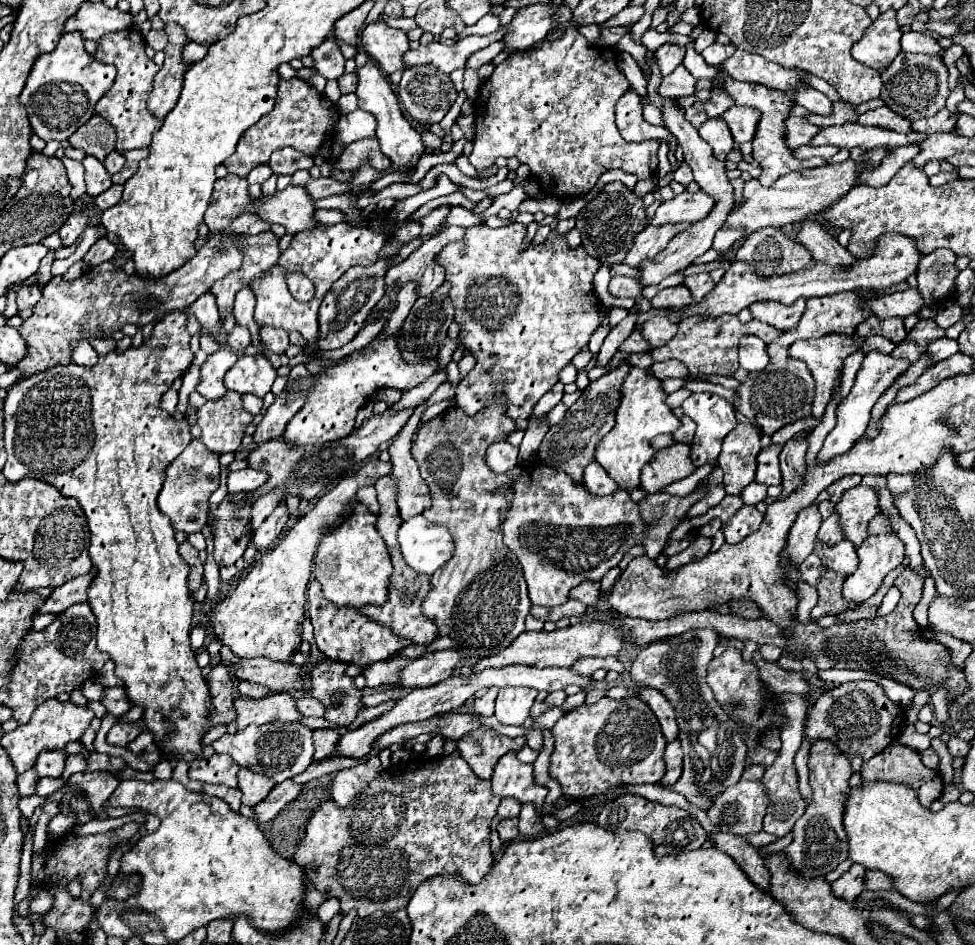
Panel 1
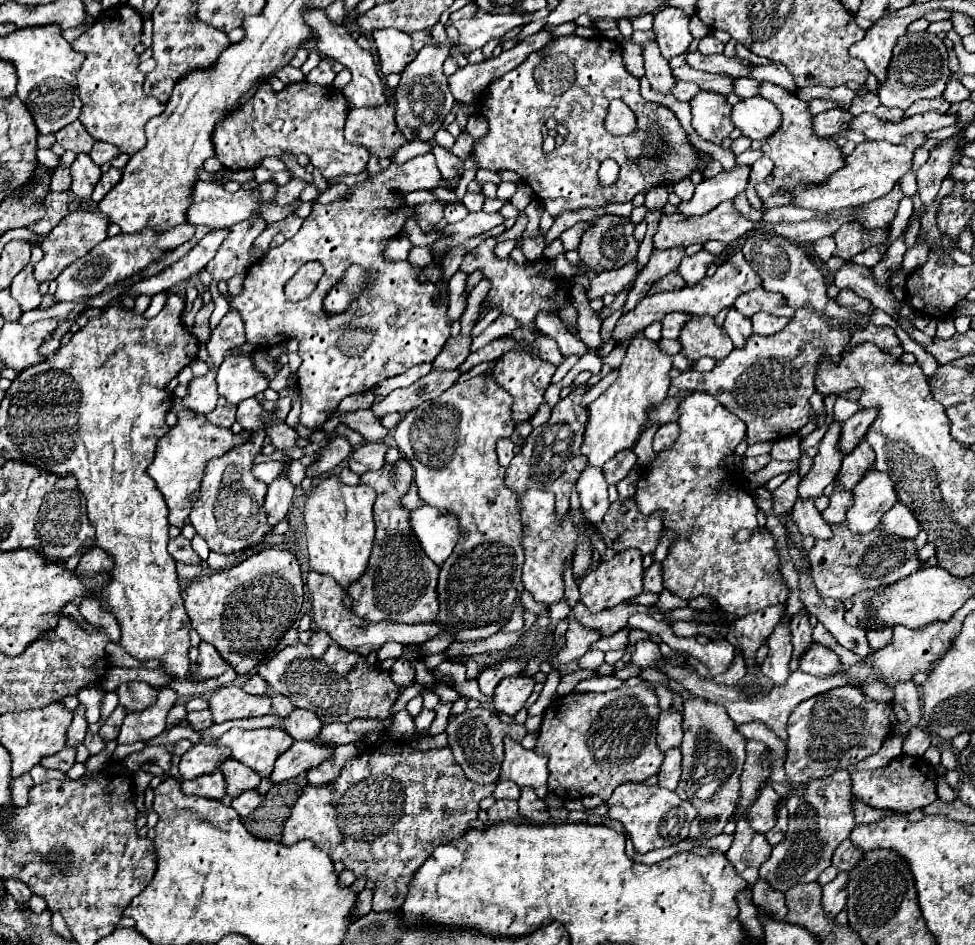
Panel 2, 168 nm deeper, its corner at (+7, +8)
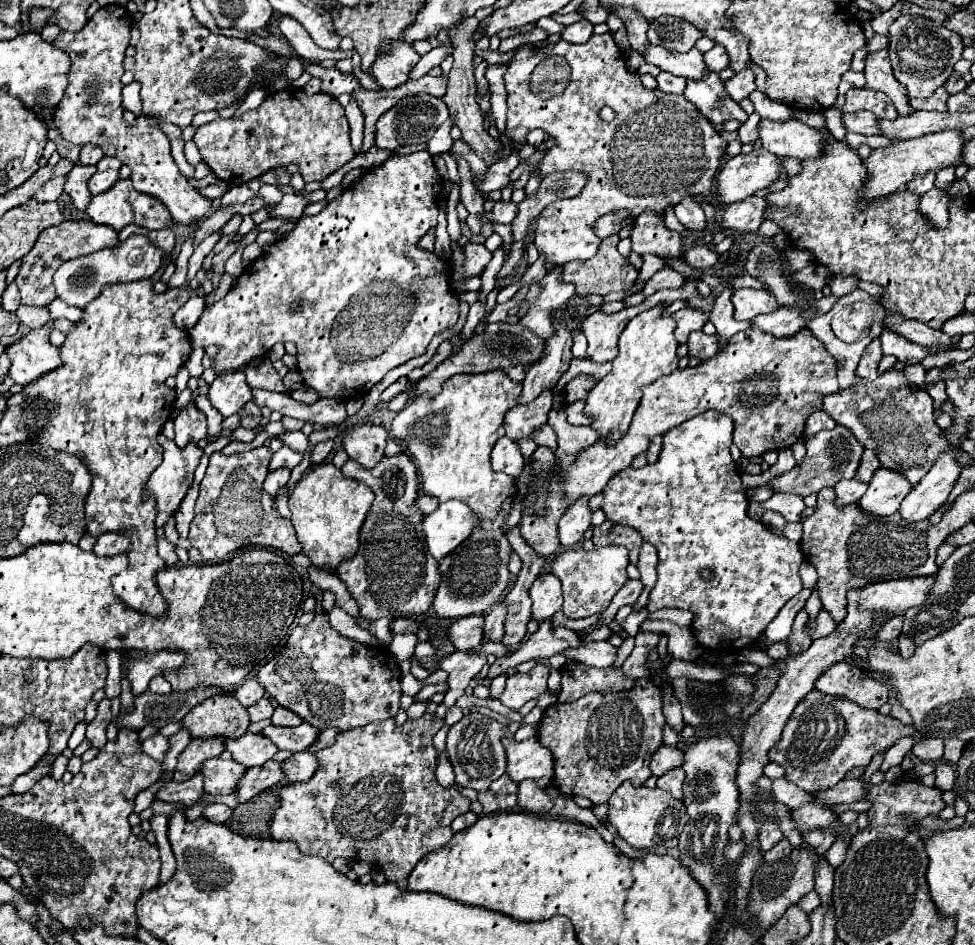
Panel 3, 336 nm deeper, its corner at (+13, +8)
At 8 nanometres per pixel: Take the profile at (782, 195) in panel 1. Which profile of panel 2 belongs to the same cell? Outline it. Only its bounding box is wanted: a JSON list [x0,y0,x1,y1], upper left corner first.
[794,134,928,212]

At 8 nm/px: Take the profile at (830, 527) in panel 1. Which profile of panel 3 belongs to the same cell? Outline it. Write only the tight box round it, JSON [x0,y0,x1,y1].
[834,478,866,508]

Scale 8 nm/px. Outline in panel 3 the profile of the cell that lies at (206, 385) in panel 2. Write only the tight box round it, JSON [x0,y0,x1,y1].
[174,402,208,446]

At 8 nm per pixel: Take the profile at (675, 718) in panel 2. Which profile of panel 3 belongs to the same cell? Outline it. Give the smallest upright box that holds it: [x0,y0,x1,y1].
[650,744,682,776]

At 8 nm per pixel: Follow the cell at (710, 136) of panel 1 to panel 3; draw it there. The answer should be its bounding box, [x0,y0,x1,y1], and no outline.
[684,72,748,126]

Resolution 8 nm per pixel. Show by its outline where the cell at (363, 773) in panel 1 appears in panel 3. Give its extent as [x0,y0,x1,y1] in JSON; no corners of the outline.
[282,752,318,782]

